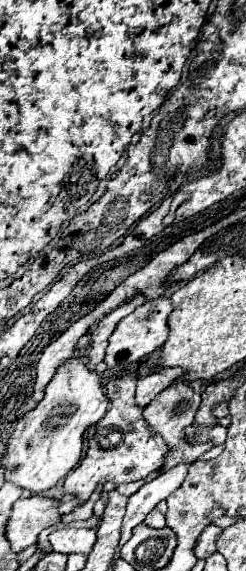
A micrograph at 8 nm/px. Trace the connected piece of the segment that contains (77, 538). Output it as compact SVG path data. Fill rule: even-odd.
M61 527L49 535L49 543L57 553L81 553L87 555L95 541L95 529L85 527Z

